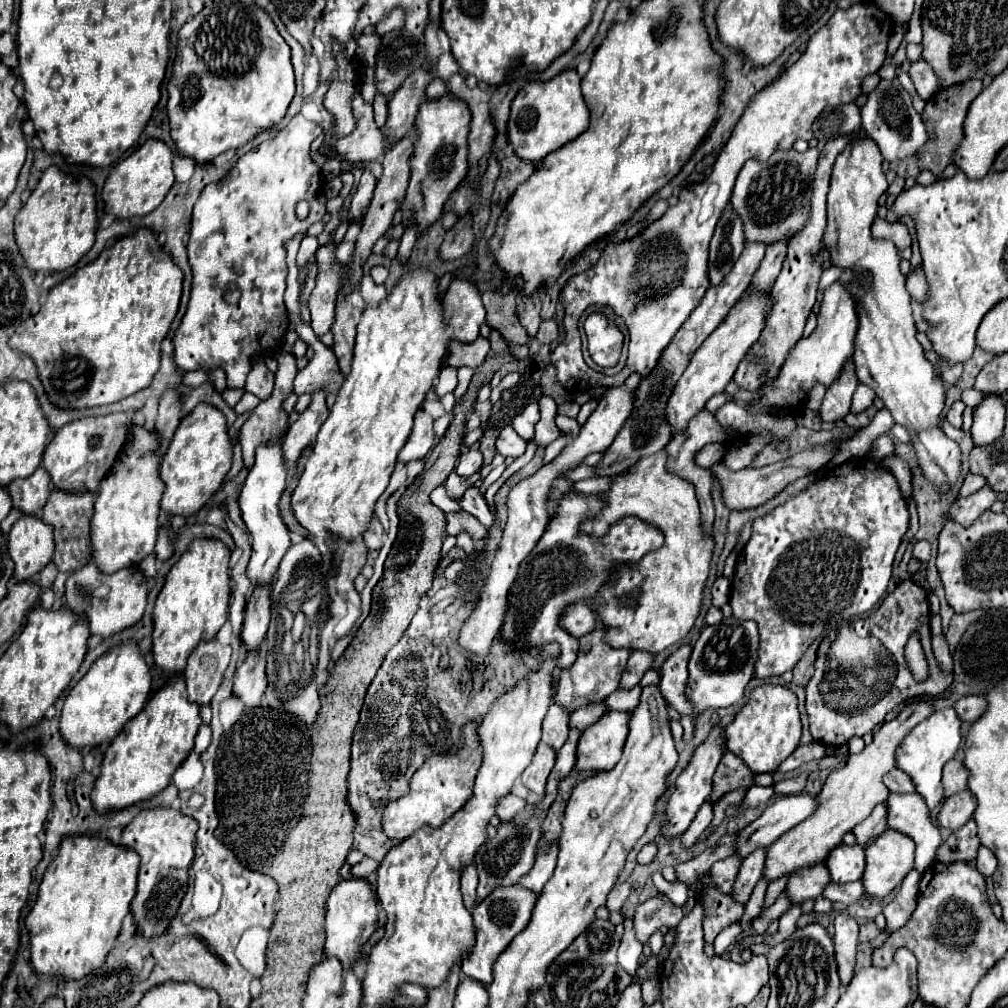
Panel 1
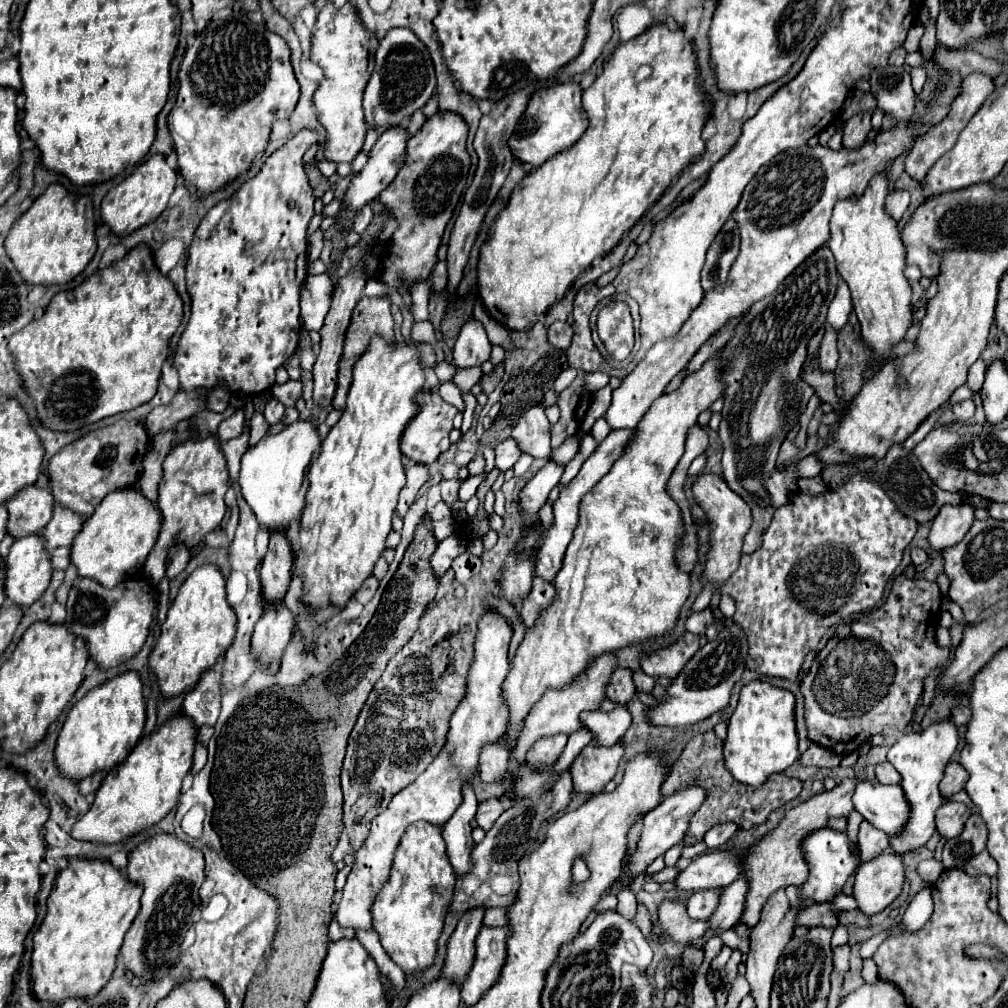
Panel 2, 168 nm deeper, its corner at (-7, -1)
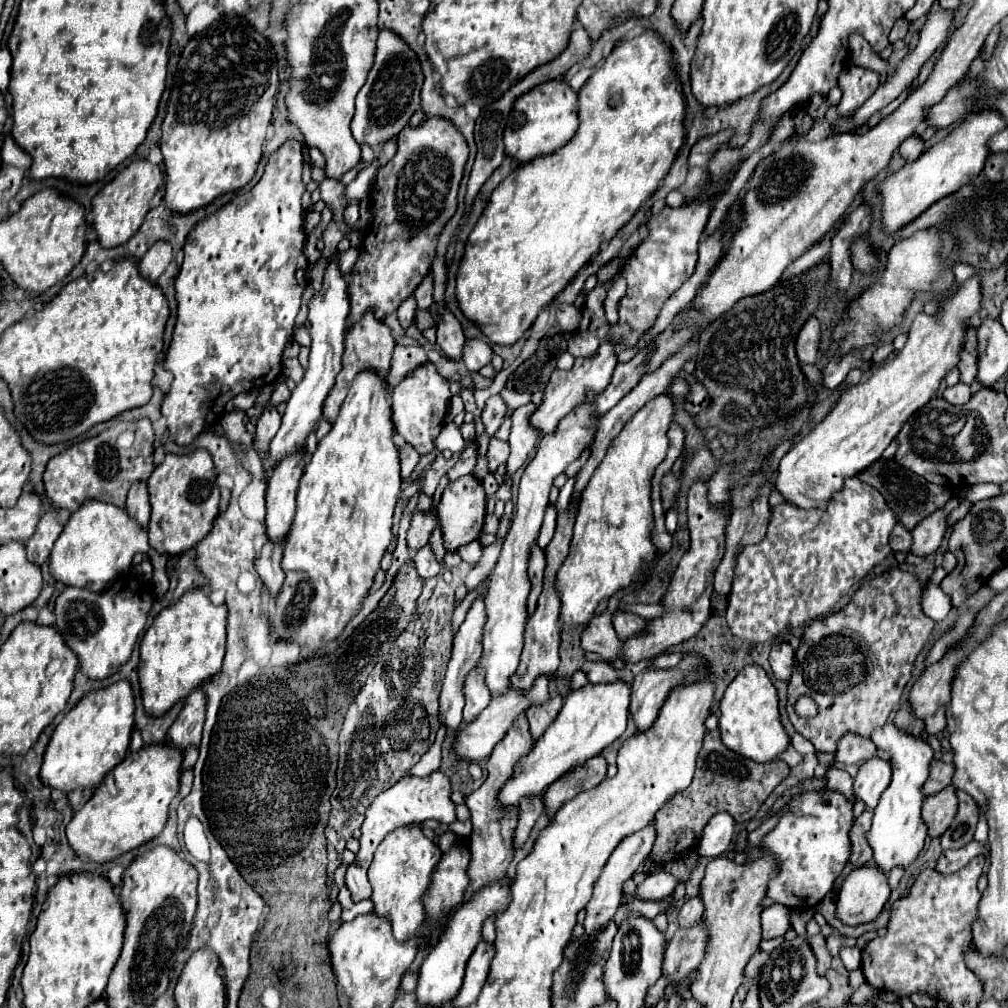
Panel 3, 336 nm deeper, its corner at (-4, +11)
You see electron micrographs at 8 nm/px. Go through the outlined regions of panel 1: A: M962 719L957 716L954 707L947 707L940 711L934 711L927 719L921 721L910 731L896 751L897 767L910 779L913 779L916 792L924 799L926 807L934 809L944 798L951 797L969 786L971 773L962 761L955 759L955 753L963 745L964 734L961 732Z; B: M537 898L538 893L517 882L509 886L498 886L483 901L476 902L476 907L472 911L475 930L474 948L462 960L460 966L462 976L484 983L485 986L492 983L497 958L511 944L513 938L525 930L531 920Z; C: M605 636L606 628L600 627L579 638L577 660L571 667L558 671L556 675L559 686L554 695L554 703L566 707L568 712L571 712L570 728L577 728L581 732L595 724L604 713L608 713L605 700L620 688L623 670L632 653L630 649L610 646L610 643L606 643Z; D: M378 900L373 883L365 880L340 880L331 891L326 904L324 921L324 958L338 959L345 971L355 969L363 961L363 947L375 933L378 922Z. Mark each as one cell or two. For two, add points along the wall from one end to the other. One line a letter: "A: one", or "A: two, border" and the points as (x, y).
A: two, border (954, 758), (951, 758), (941, 769), (944, 797)
B: one
C: two, border (604, 700), (578, 706), (571, 712)
D: one

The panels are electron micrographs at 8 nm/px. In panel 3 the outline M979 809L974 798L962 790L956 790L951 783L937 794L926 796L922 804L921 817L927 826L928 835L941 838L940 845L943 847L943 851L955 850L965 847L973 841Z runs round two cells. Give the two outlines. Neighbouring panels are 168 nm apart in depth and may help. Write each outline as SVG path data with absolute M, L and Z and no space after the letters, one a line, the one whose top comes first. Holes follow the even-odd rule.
M953 784L932 796L926 796L921 817L930 837L941 837L951 825L958 811L957 791Z
M962 790L957 791L957 798L957 815L946 832L940 837L940 845L943 847L943 851L965 847L974 839L973 835L978 823L980 808L975 799Z

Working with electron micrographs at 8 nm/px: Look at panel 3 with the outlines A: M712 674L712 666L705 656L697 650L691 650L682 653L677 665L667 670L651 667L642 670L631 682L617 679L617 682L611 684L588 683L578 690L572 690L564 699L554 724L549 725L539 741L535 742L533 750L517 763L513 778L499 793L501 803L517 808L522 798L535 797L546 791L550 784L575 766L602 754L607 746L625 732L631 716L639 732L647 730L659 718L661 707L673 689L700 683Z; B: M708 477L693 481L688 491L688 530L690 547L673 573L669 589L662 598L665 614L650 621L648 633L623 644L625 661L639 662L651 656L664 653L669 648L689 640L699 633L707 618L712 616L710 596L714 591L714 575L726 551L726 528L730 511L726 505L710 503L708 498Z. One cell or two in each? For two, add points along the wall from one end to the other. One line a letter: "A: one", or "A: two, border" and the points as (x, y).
A: two, border (630, 682), (629, 713), (631, 715)
B: one

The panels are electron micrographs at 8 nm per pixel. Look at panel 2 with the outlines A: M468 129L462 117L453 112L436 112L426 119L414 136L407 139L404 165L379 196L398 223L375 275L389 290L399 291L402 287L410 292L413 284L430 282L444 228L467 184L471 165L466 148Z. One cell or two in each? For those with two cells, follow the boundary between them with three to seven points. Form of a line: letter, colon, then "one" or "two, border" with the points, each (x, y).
A: one

